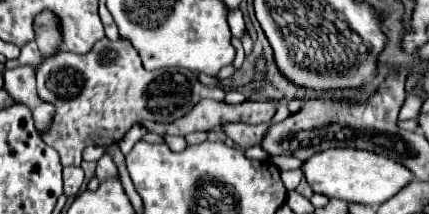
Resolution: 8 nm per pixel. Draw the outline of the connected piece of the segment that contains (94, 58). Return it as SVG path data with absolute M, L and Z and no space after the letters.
M103 38L87 54L59 52L47 56L37 70L37 94L57 108L55 124L51 124L51 132L43 134L43 140L59 152L63 166L79 166L81 152L89 144L117 144L139 120L173 122L203 98L225 98L221 88L201 84L191 70L165 68L147 72L139 52L125 38L115 42Z

